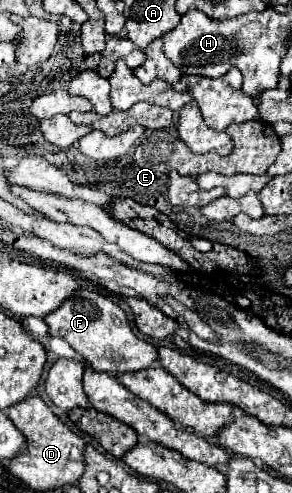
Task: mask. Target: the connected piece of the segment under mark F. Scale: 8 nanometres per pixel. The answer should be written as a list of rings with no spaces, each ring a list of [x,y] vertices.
[[[81,288],[79,294],[73,294],[71,300],[63,302],[59,310],[47,314],[45,322],[49,326],[51,336],[63,338],[97,372],[107,372],[111,376],[139,372],[151,368],[159,360],[157,346],[135,336],[121,306],[97,292]]]

